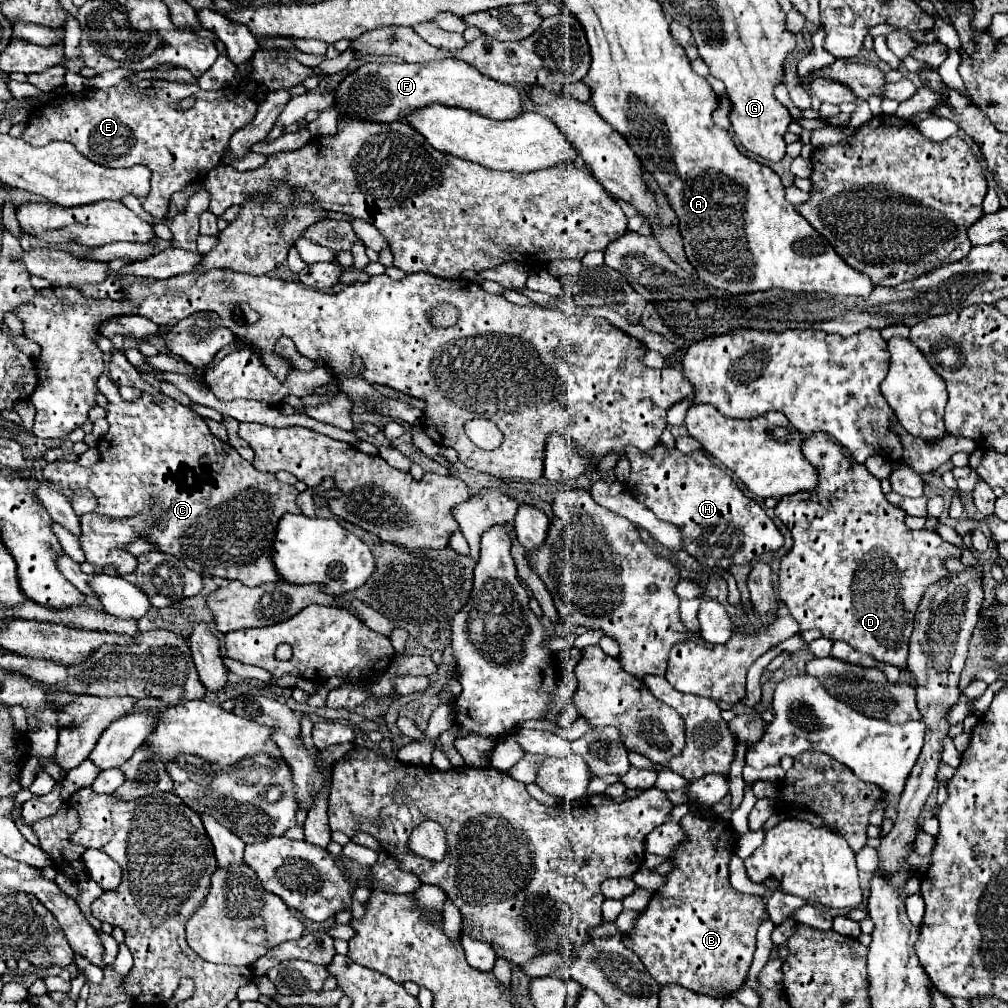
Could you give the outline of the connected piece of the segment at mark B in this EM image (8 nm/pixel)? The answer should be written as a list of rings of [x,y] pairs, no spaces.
[[[687,814],[681,824],[687,840],[673,852],[675,868],[667,874],[667,884],[653,894],[635,928],[629,930],[625,946],[641,958],[659,984],[675,982],[699,994],[727,998],[747,978],[755,934],[761,920],[767,918],[765,902],[759,896],[741,894],[729,884],[729,822]]]

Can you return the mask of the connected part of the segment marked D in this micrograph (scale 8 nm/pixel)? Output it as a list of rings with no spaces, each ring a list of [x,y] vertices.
[[[829,434],[803,438],[801,452],[817,468],[819,484],[809,492],[785,496],[775,506],[777,518],[785,522],[795,540],[793,550],[781,558],[777,572],[779,598],[801,624],[801,630],[817,628],[833,642],[845,640],[855,650],[871,654],[879,662],[905,668],[915,608],[927,586],[949,574],[941,562],[949,556],[957,556],[957,546],[941,540],[933,530],[909,530],[905,526],[907,514],[885,500],[879,480],[863,464],[853,462],[849,452],[833,442]]]

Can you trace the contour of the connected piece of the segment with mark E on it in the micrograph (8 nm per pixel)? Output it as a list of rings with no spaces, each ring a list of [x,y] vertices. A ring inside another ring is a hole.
[[[121,80],[117,86],[107,90],[87,88],[77,94],[67,94],[63,98],[55,98],[43,106],[39,106],[35,112],[31,112],[29,122],[21,138],[29,142],[31,146],[45,146],[51,140],[67,140],[81,152],[85,158],[89,158],[95,164],[101,166],[113,166],[113,168],[129,168],[135,164],[145,164],[151,168],[151,192],[147,198],[141,200],[143,208],[161,220],[167,214],[169,198],[173,192],[183,190],[191,182],[201,182],[211,168],[219,164],[219,158],[223,156],[229,138],[241,128],[253,122],[257,114],[257,102],[253,102],[241,88],[223,88],[217,92],[205,92],[199,90],[195,84],[177,84],[167,80],[141,80],[141,82],[129,82]],[[195,96],[195,104],[189,110],[177,108],[177,104],[187,98]]]

